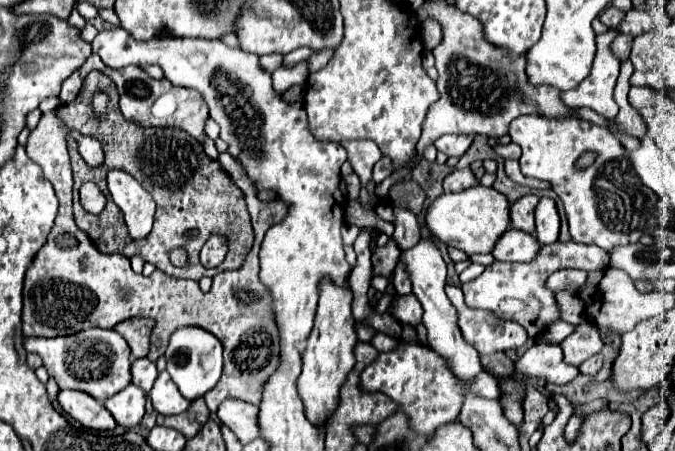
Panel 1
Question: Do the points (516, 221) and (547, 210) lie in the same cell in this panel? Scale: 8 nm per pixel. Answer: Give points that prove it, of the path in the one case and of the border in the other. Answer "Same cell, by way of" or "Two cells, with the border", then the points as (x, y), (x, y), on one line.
Two cells, with the border (536, 234), (535, 209), (537, 208), (539, 201), (542, 199), (542, 196)

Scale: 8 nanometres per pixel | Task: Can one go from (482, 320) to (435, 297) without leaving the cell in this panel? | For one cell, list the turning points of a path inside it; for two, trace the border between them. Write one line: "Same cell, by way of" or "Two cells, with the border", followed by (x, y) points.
Two cells, with the border (447, 284), (445, 291), (449, 301), (457, 310), (458, 324), (461, 328), (462, 336), (469, 345), (472, 345), (480, 353), (482, 358)

